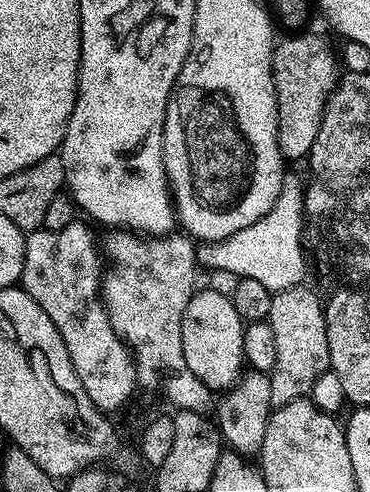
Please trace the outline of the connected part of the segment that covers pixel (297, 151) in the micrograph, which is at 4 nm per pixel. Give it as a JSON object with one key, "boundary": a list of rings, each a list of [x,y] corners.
{"boundary":[[[301,31],[289,35],[285,42],[273,51],[273,82],[277,96],[277,142],[286,158],[308,158],[315,139],[319,135],[321,117],[337,88],[339,57],[325,37],[317,33]]]}

